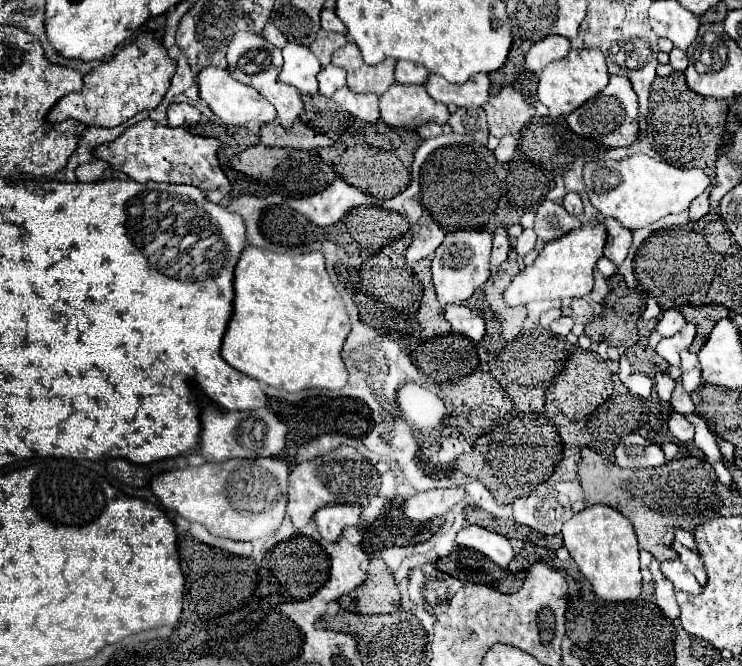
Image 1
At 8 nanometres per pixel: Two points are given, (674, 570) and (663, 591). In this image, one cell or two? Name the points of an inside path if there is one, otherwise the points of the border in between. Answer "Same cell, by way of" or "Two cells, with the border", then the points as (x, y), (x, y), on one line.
Two cells, with the border (661, 562), (662, 573), (664, 573), (664, 575), (673, 583), (674, 589), (677, 592)

